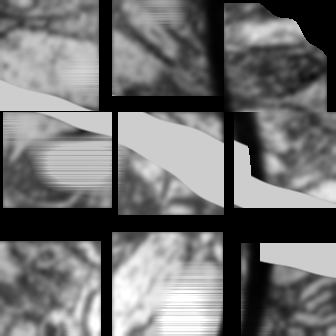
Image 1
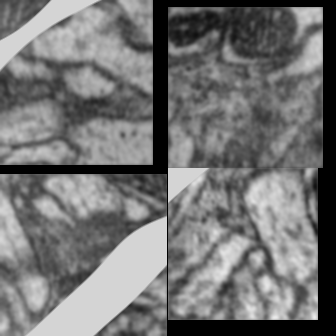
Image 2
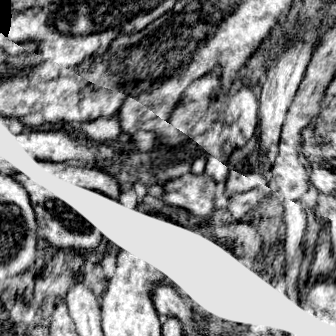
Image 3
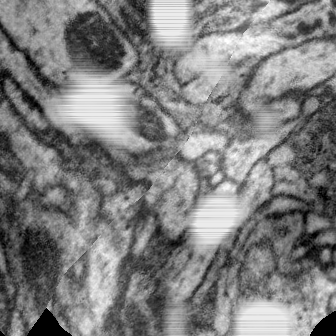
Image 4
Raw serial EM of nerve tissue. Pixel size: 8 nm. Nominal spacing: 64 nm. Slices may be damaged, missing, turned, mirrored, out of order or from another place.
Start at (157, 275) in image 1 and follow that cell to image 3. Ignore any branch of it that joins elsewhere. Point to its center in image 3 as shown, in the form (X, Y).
(129, 321)

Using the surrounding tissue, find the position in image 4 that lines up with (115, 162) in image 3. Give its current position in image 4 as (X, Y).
(139, 173)

